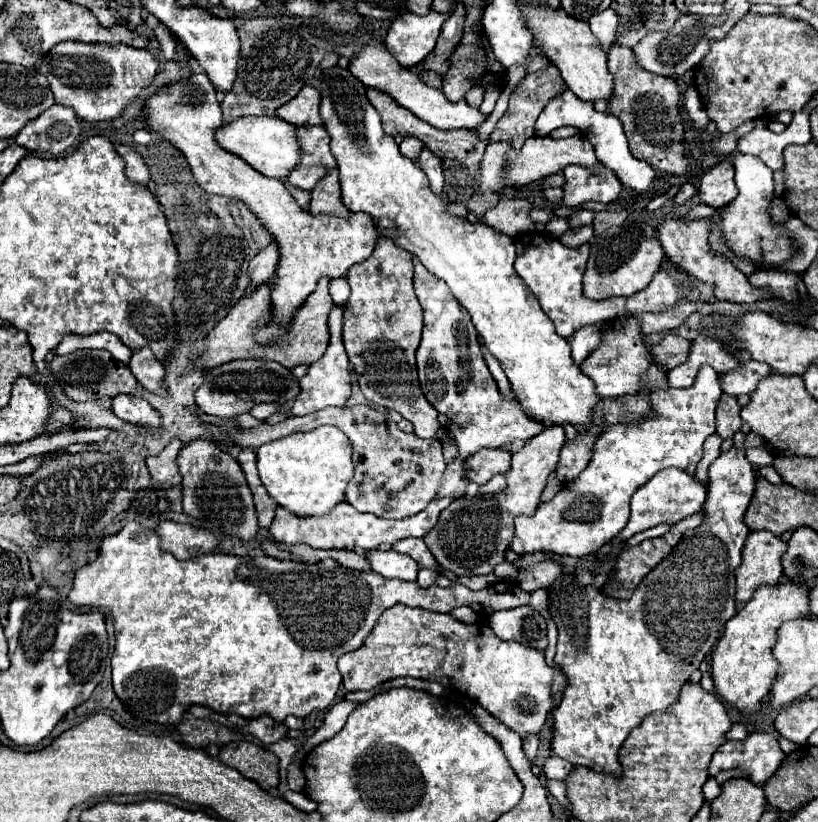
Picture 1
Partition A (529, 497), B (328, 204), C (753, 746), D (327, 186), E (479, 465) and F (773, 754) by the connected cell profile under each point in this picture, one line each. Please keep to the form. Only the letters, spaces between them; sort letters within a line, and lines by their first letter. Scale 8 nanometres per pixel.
A
B D
C F
E

